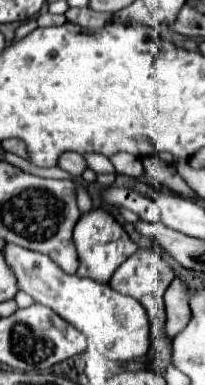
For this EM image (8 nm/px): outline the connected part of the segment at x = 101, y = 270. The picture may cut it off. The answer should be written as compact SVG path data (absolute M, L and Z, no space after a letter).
M94 208L94 210L80 216L80 220L74 226L74 244L76 244L78 256L80 256L78 276L92 278L92 280L102 282L102 284L106 284L110 280L110 276L114 274L114 270L128 256L132 256L138 250L138 246L130 240L126 230L114 220L112 214L108 214L102 208Z

